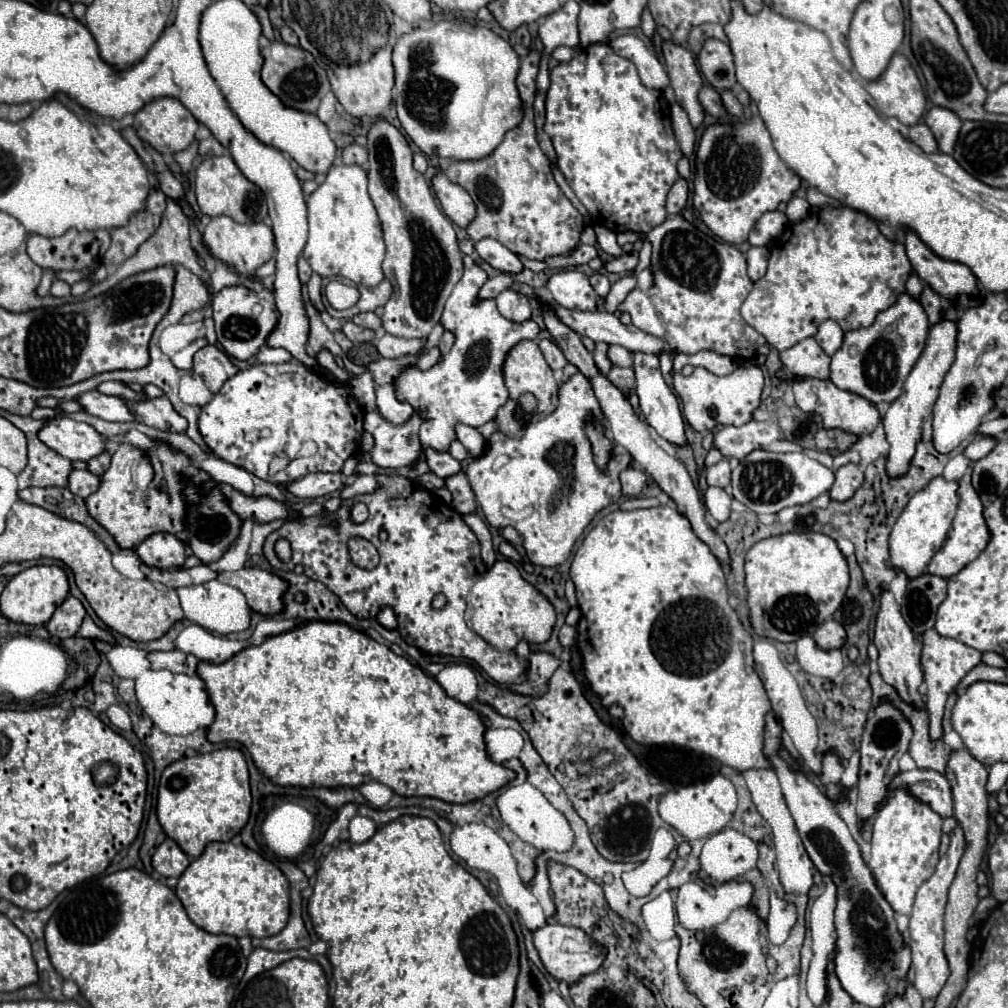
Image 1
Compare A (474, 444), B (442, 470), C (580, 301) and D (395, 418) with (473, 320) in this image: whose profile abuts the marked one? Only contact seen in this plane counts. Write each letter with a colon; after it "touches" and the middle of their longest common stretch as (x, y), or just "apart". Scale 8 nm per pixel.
A: touches (463, 424)
B: touches (436, 450)
C: apart
D: touches (400, 400)

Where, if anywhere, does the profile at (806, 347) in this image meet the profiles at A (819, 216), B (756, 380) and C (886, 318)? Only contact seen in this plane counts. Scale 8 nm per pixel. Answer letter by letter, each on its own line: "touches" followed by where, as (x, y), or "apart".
A: touches (797, 343)
B: apart
C: touches (829, 366)

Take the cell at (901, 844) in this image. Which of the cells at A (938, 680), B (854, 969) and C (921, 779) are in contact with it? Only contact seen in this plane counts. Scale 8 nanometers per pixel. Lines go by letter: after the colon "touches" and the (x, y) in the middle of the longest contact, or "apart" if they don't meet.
A: apart
B: touches (878, 886)
C: touches (919, 800)

